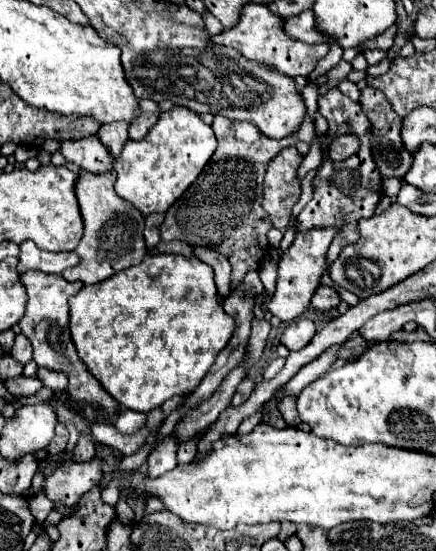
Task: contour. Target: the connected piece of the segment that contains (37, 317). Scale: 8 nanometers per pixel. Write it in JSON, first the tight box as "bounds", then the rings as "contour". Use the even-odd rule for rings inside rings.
{"bounds":[19,271,117,413],"contour":[[[25,271],[21,275],[21,283],[27,289],[27,309],[23,319],[19,321],[19,329],[23,335],[27,335],[27,339],[33,345],[33,361],[39,367],[47,367],[53,371],[61,371],[67,375],[69,379],[69,395],[75,401],[83,401],[83,403],[91,403],[91,405],[101,405],[103,409],[107,409],[109,413],[117,411],[117,401],[105,393],[105,389],[99,385],[99,381],[87,373],[85,365],[79,365],[79,357],[75,351],[75,345],[71,341],[69,335],[69,305],[67,299],[71,295],[75,295],[83,283],[81,281],[65,281],[61,275],[47,275],[41,271]]]}

